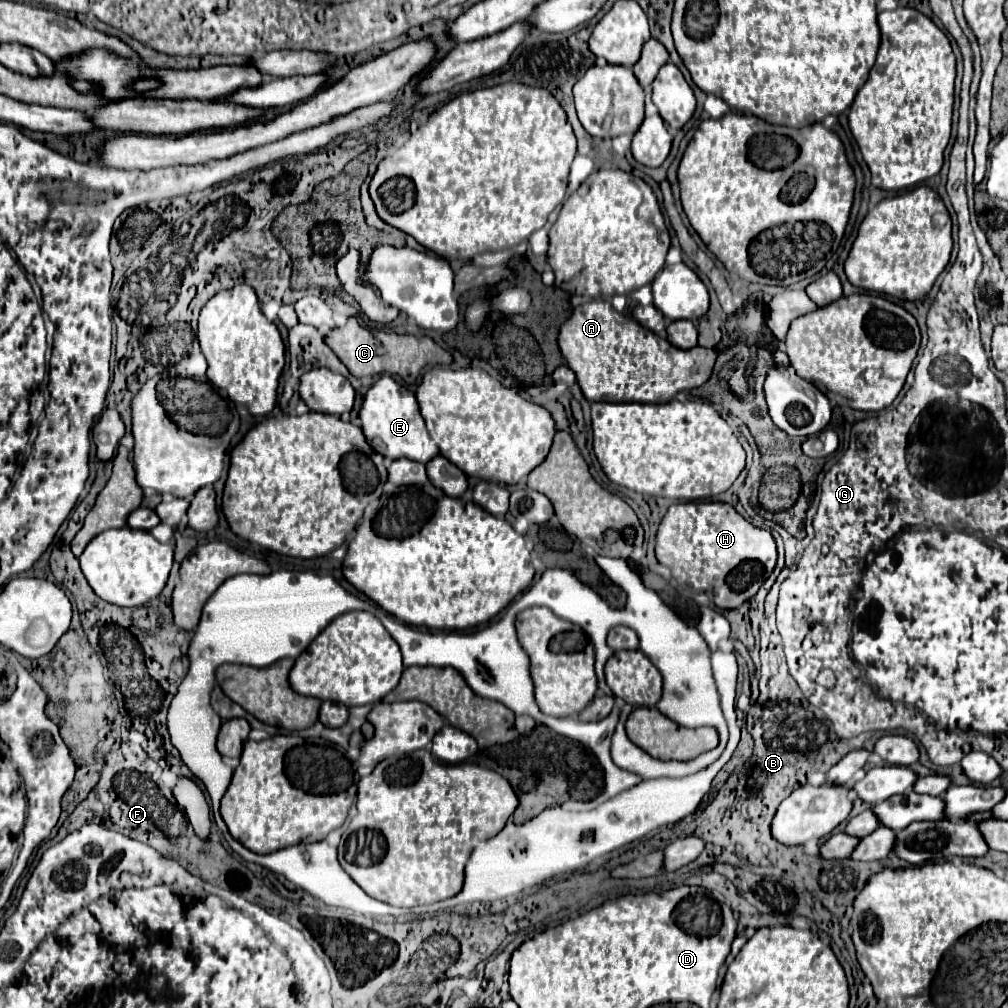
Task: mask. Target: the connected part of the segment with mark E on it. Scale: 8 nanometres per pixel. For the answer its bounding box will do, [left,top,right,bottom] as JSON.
[359,375,439,463]

